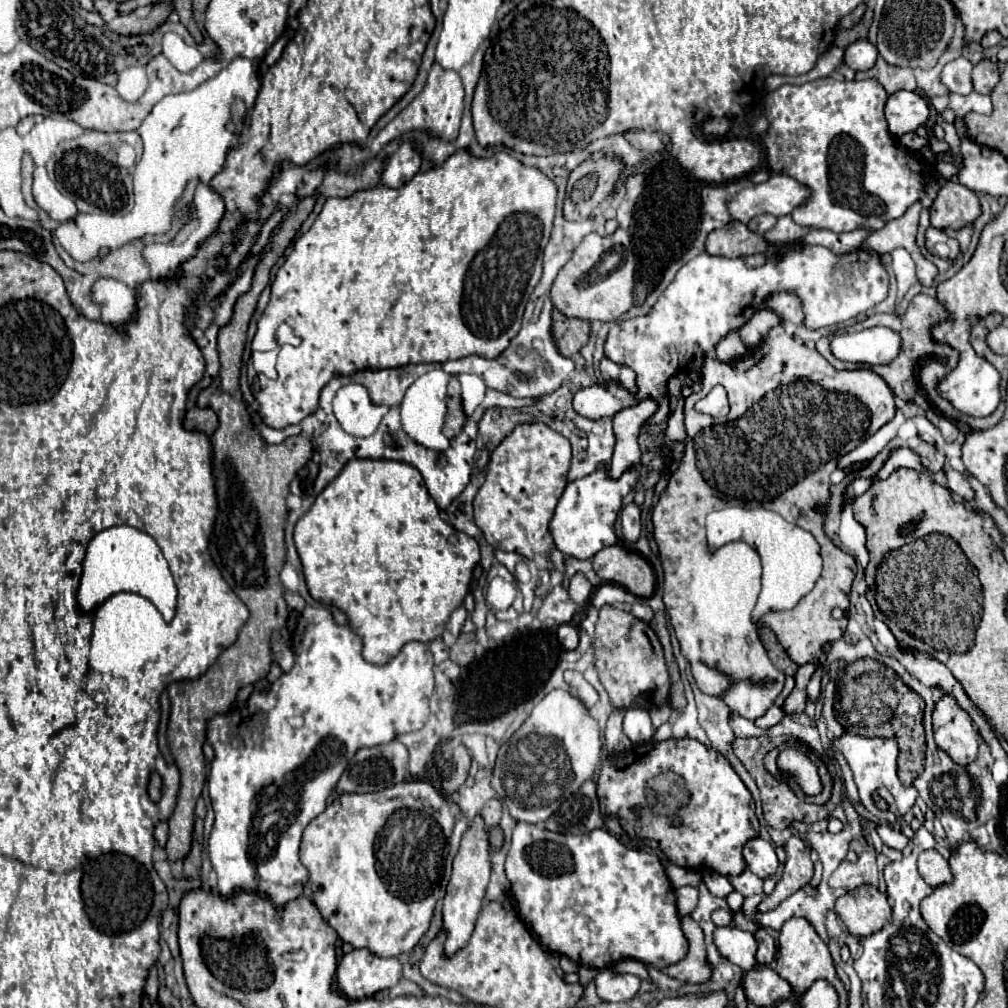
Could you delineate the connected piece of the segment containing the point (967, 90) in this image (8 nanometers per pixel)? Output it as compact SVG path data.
M960 57L952 63L948 63L942 71L942 83L958 95L970 95L972 93L972 81L970 81L972 65L968 59Z

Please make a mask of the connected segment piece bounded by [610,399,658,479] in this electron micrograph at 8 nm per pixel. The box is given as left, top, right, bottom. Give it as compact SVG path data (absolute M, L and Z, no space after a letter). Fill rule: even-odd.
M644 399L634 407L622 409L614 415L614 437L616 447L610 461L610 477L620 477L628 467L640 461L640 447L638 447L638 433L644 421L656 411L656 401Z

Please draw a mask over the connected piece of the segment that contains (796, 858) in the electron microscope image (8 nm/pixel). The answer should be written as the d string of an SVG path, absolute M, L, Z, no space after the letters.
M792 835L784 845L784 849L786 849L786 863L784 863L782 879L776 883L776 889L770 895L766 895L766 899L758 905L760 913L766 913L766 911L772 911L772 907L778 907L788 895L802 889L814 873L812 861L810 861L810 849L800 839L800 835Z

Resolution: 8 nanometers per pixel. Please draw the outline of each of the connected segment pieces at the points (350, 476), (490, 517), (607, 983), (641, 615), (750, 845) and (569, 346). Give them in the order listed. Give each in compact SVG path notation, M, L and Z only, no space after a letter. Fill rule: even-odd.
M352 459L352 461L348 461L346 467L340 471L340 475L316 497L314 505L310 507L310 511L296 523L294 543L296 543L296 549L298 549L300 559L302 559L304 577L306 577L310 595L314 599L322 601L322 603L330 603L330 605L340 607L348 615L350 625L362 637L362 645L364 645L362 647L362 655L364 655L364 659L370 661L370 663L376 663L376 665L388 663L402 649L402 645L408 643L408 641L428 643L428 641L440 637L442 633L434 633L434 631L444 627L444 623L448 621L450 613L456 607L462 605L464 595L468 593L468 583L472 579L472 569L480 561L478 543L472 537L456 531L450 523L446 523L440 517L440 509L434 503L434 499L428 495L428 489L424 487L424 479L422 479L420 471L416 471L414 467L408 467L406 463L386 461L386 459L380 459L380 461L374 461L374 459Z
M544 423L518 425L492 451L486 481L474 497L474 521L494 549L514 551L526 559L542 555L550 559L554 539L548 523L568 483L572 447L564 435Z
M604 969L598 973L600 975L596 975L594 983L602 1001L628 1001L640 989L640 979L636 975L614 973L612 969Z
M634 603L634 607L632 607L632 615L634 617L638 617L638 619L642 619L642 621L646 621L646 623L650 623L652 621L652 617L654 617L654 611L646 605L646 603Z
M762 837L750 839L744 845L744 859L748 863L748 869L762 879L770 877L778 867L778 857L776 857L774 847Z
M558 309L552 311L552 339L564 357L574 357L588 341L590 323L568 319Z

